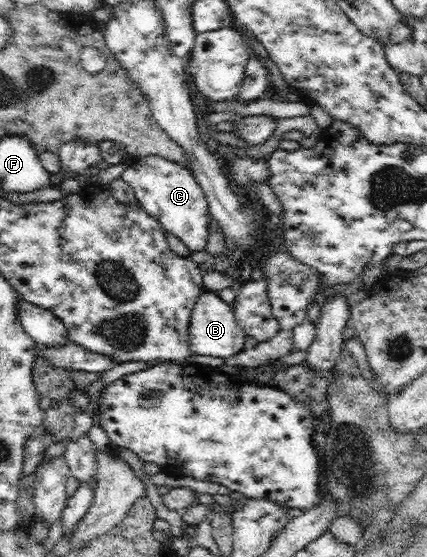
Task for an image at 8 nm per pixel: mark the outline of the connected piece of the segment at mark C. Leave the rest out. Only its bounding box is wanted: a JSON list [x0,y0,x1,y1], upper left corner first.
[120,156,209,251]

